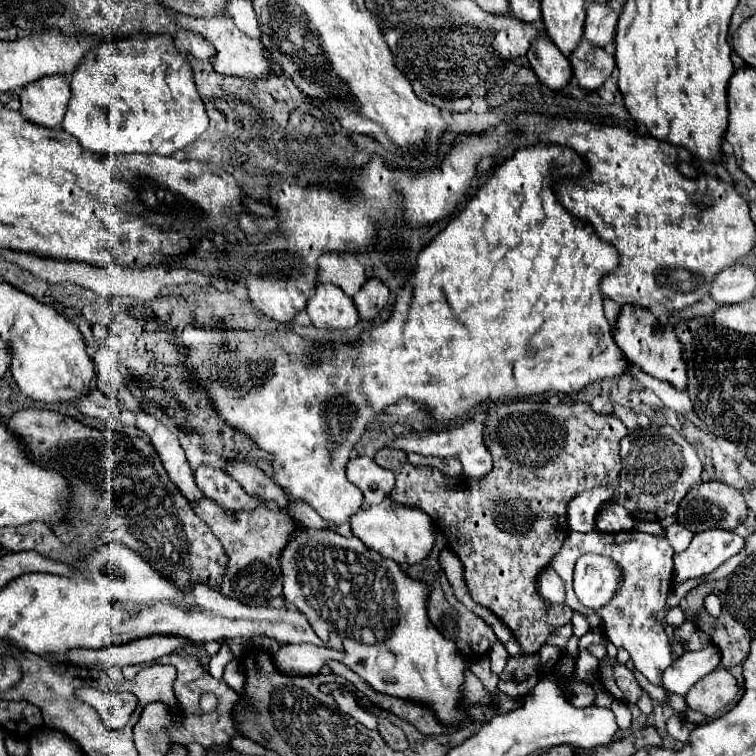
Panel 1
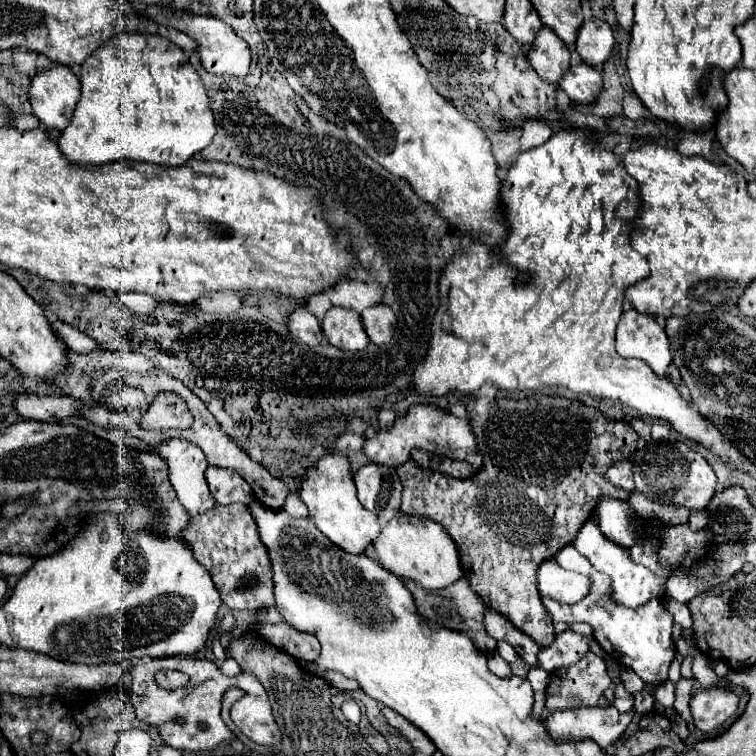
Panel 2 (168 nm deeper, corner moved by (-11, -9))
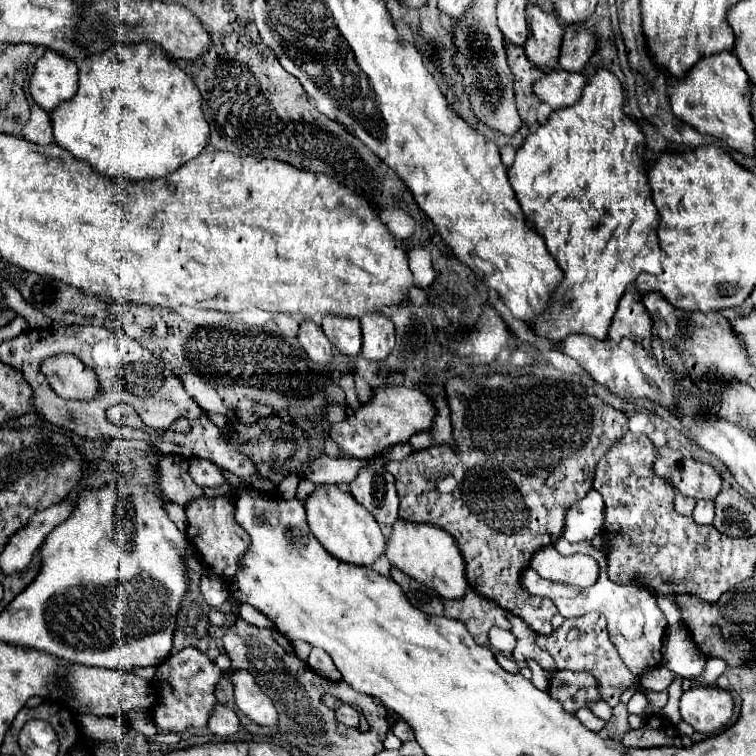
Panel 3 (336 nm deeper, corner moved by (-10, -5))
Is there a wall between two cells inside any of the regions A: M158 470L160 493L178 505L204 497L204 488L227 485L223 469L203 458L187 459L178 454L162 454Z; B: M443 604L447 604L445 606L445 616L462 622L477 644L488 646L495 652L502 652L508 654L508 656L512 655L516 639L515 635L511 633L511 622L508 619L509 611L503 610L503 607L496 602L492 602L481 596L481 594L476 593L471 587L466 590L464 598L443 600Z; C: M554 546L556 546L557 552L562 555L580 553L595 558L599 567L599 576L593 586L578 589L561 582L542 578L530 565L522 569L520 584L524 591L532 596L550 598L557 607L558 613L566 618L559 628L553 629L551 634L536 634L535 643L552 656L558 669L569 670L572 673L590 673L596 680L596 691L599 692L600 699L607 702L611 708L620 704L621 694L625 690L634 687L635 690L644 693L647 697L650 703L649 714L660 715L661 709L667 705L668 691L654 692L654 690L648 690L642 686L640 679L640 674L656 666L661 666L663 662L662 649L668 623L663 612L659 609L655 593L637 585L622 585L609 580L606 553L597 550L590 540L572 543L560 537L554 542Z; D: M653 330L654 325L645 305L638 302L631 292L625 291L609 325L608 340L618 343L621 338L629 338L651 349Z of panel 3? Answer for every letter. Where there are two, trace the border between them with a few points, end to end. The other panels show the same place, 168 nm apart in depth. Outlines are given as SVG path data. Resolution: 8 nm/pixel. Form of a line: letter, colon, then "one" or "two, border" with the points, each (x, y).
A: two, border (189, 459), (187, 466), (188, 474), (203, 489)
B: two, border (510, 631), (499, 626), (492, 627), (487, 633), (488, 645)
C: two, border (566, 618), (599, 612), (606, 621), (608, 636), (618, 656), (628, 669), (639, 676)
D: one

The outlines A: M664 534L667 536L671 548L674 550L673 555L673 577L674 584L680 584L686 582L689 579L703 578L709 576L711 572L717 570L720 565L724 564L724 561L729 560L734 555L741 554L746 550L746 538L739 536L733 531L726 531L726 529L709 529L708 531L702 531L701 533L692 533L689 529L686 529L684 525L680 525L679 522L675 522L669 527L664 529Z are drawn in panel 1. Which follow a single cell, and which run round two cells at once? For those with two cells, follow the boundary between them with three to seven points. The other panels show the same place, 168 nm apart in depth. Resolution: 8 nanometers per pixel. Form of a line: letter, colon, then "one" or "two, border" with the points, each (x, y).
A: two, border (694, 534), (690, 543), (683, 550), (674, 552)

